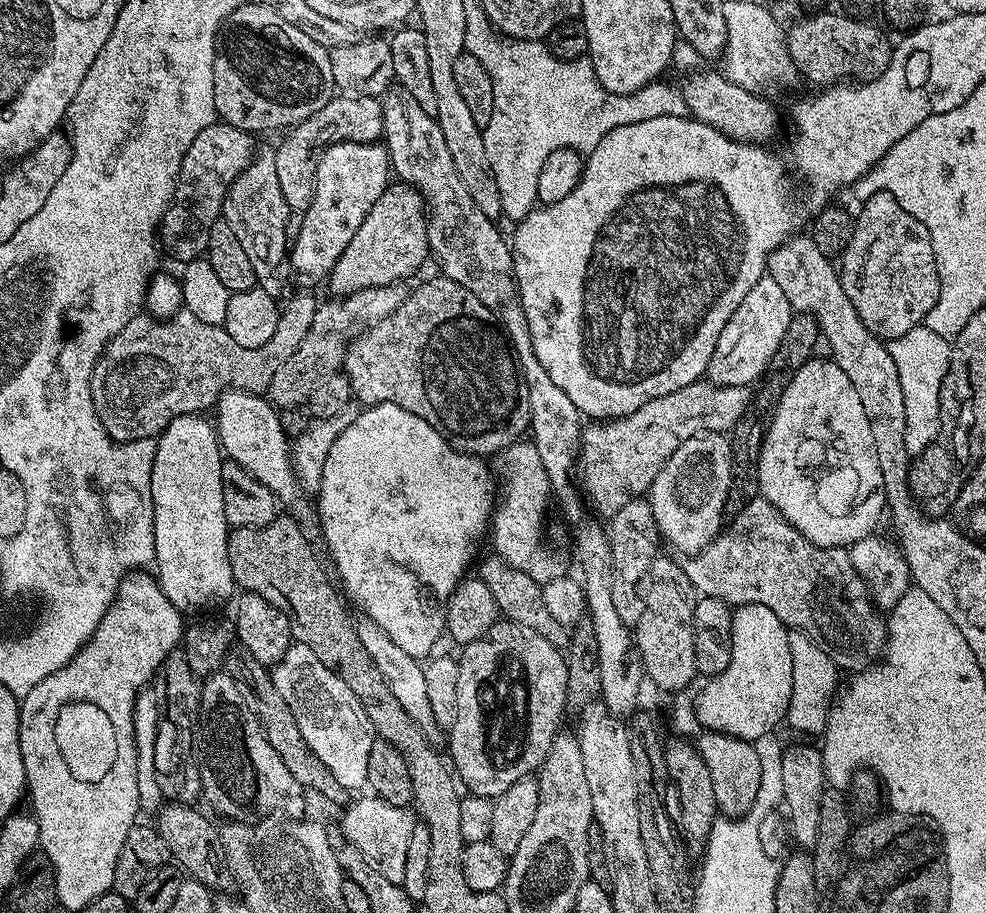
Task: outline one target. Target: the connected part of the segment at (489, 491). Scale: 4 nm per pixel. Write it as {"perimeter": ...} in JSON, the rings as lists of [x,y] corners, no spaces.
{"perimeter":[[[374,404],[363,409],[364,413],[357,418],[354,422],[346,423],[345,429],[338,434],[337,441],[330,447],[330,452],[326,457],[325,469],[322,471],[321,486],[318,493],[318,499],[320,499],[320,504],[318,503],[318,523],[320,525],[320,536],[324,544],[328,547],[328,552],[332,555],[332,564],[336,567],[336,572],[340,575],[340,580],[344,583],[343,591],[346,593],[347,599],[360,607],[359,611],[363,615],[370,617],[378,626],[382,626],[382,630],[386,630],[386,634],[390,634],[390,638],[394,638],[394,642],[398,642],[398,646],[402,646],[402,650],[406,650],[406,654],[417,658],[428,658],[433,655],[436,643],[440,640],[440,635],[443,637],[445,635],[446,629],[444,627],[444,615],[448,609],[448,599],[454,594],[454,590],[459,586],[461,580],[465,579],[466,573],[464,572],[468,568],[468,563],[472,560],[472,547],[479,542],[480,539],[485,539],[486,533],[489,531],[490,525],[492,523],[492,514],[498,503],[498,484],[494,479],[494,472],[487,468],[485,461],[479,456],[470,456],[466,452],[459,452],[456,448],[452,447],[451,444],[445,440],[444,435],[438,430],[434,430],[434,426],[430,426],[430,422],[426,422],[422,418],[418,418],[418,414],[410,414],[410,410],[402,410],[402,406],[394,406],[393,404]]]}

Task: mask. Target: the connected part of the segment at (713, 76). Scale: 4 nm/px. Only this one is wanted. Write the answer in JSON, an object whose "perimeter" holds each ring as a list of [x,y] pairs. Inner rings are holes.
{"perimeter":[[[697,70],[687,77],[688,85],[683,85],[682,91],[688,111],[695,119],[714,126],[718,131],[726,134],[731,140],[738,140],[746,144],[763,145],[780,128],[780,116],[776,108],[768,100],[763,100],[751,88],[743,88],[735,84],[727,76],[717,72]]]}

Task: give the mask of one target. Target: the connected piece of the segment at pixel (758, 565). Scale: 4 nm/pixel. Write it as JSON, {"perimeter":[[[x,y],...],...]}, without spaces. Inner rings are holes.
{"perimeter":[[[763,498],[748,501],[733,516],[736,517],[727,521],[719,536],[714,537],[701,552],[687,557],[681,563],[686,578],[690,578],[700,596],[722,598],[722,602],[730,606],[767,606],[778,614],[778,618],[782,618],[789,629],[804,632],[826,652],[837,669],[844,671],[845,668],[848,674],[861,672],[881,659],[884,645],[888,643],[888,625],[881,609],[872,602],[867,582],[858,574],[858,570],[854,570],[848,548],[823,548],[810,542],[810,538],[790,526],[780,511]]]}

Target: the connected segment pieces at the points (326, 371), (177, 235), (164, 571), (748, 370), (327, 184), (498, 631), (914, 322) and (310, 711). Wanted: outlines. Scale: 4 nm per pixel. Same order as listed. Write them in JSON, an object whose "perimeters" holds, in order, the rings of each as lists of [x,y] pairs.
{"perimeters":[[[[403,283],[384,284],[380,288],[367,288],[361,292],[351,292],[349,296],[331,298],[319,305],[314,314],[314,322],[310,322],[310,330],[306,338],[298,345],[298,350],[274,374],[274,382],[270,382],[266,393],[267,399],[277,409],[299,408],[307,405],[310,394],[328,376],[335,376],[344,367],[344,355],[354,337],[365,328],[377,324],[382,318],[394,314],[398,306],[407,298],[409,289]]],[[[217,122],[206,126],[206,130],[202,130],[194,142],[190,142],[190,150],[186,150],[182,158],[173,199],[160,220],[158,240],[163,251],[165,248],[179,262],[198,260],[207,253],[210,238],[208,228],[221,219],[224,199],[234,178],[238,178],[238,174],[250,166],[252,157],[258,151],[256,140],[253,133]]],[[[200,414],[194,416],[179,416],[164,427],[163,432],[160,433],[156,440],[154,466],[150,474],[150,498],[154,506],[154,566],[158,568],[158,570],[156,570],[156,577],[160,589],[162,589],[163,593],[167,596],[167,600],[181,612],[187,612],[187,610],[200,610],[206,606],[220,604],[231,596],[233,590],[236,590],[233,571],[230,570],[229,564],[228,533],[230,531],[230,525],[226,518],[224,503],[222,502],[222,466],[226,463],[226,460],[222,455],[220,437],[217,436],[215,427],[213,427],[209,421],[207,424],[204,419],[205,417]]],[[[765,274],[754,290],[742,298],[742,306],[730,314],[730,322],[722,326],[722,334],[718,334],[718,346],[708,363],[707,379],[722,386],[746,388],[755,385],[763,377],[770,358],[780,347],[793,315],[790,302],[786,302],[786,294],[782,294],[778,282]]],[[[342,142],[327,145],[319,153],[316,161],[316,185],[312,191],[312,201],[299,217],[300,229],[295,229],[290,244],[290,272],[301,284],[301,289],[312,290],[315,284],[323,285],[334,270],[342,250],[350,246],[362,218],[382,198],[390,183],[388,150],[383,143],[355,144]]],[[[505,619],[480,640],[463,645],[461,652],[464,653],[458,656],[458,718],[454,718],[454,726],[447,733],[448,750],[452,754],[450,764],[459,783],[471,795],[495,798],[502,790],[510,790],[518,778],[533,775],[543,768],[556,733],[561,731],[560,719],[568,708],[564,652],[546,642],[542,634],[534,634],[530,626]]],[[[875,192],[859,207],[850,246],[838,260],[840,281],[866,330],[887,342],[923,325],[926,314],[938,302],[940,279],[934,246],[926,226],[914,214],[906,214],[889,192]]],[[[293,642],[284,657],[271,665],[270,671],[274,690],[278,690],[278,694],[282,694],[282,699],[286,701],[286,706],[290,706],[290,714],[294,714],[294,722],[298,730],[306,746],[310,746],[310,750],[318,758],[318,762],[322,762],[322,766],[326,766],[326,770],[334,774],[334,778],[345,790],[360,787],[363,789],[368,782],[368,763],[372,743],[378,737],[372,728],[370,718],[366,718],[366,710],[362,702],[354,698],[354,690],[350,690],[350,686],[346,686],[346,682],[342,682],[342,678],[338,678],[336,672],[331,672],[320,661],[318,654],[314,654],[314,650],[310,650],[310,646],[305,644]]]]}

